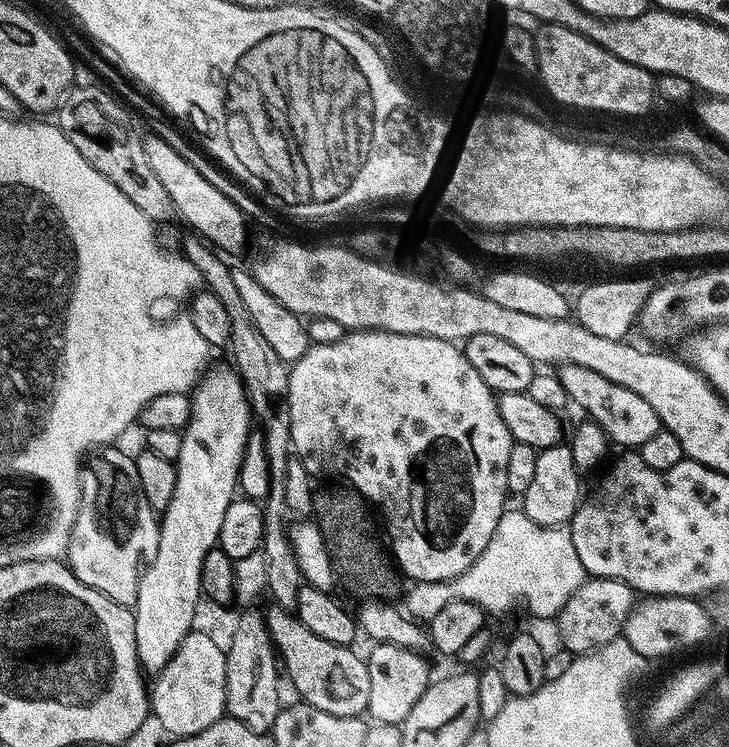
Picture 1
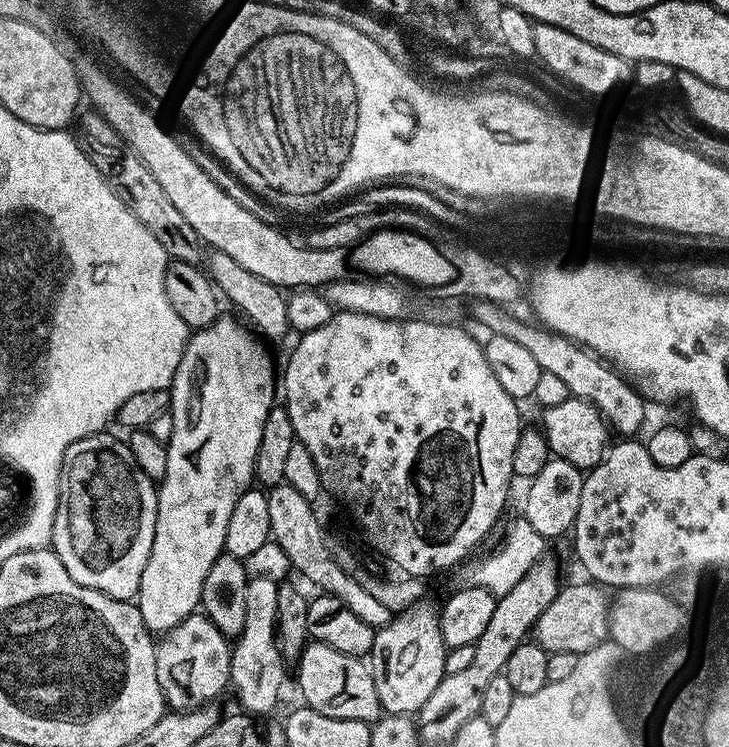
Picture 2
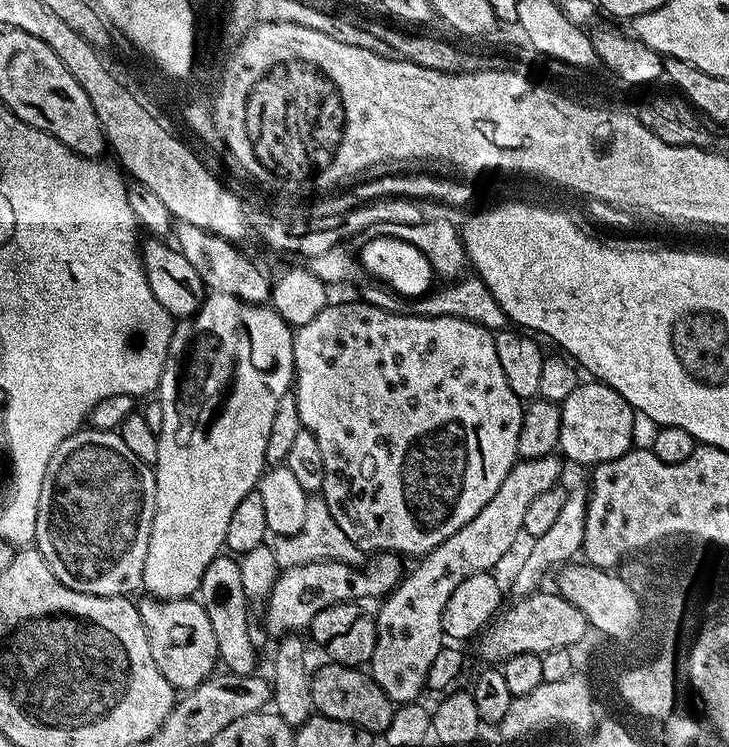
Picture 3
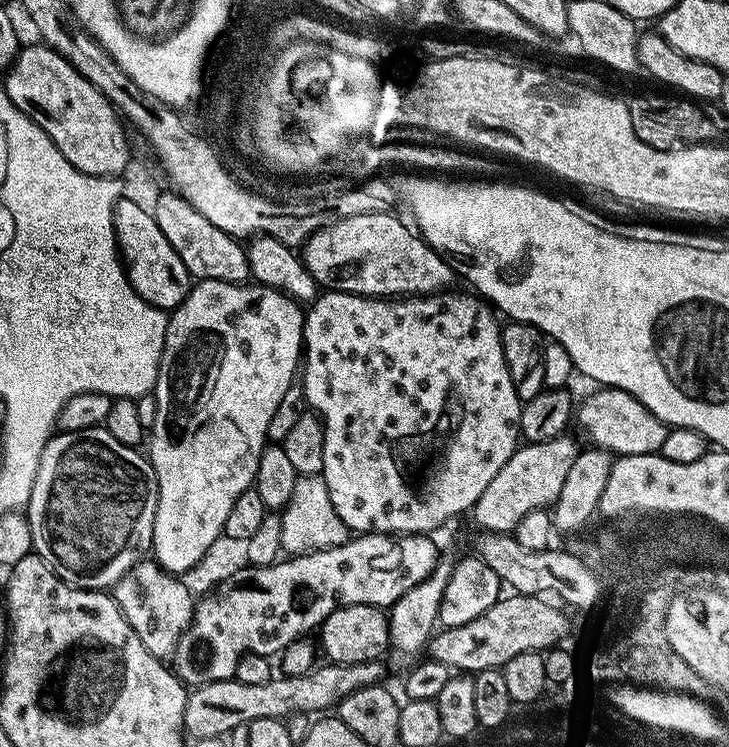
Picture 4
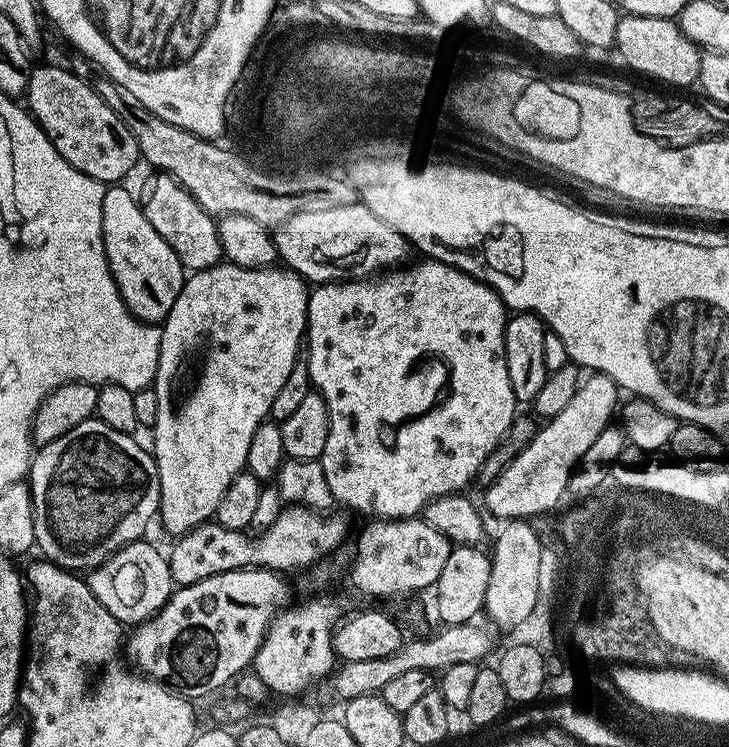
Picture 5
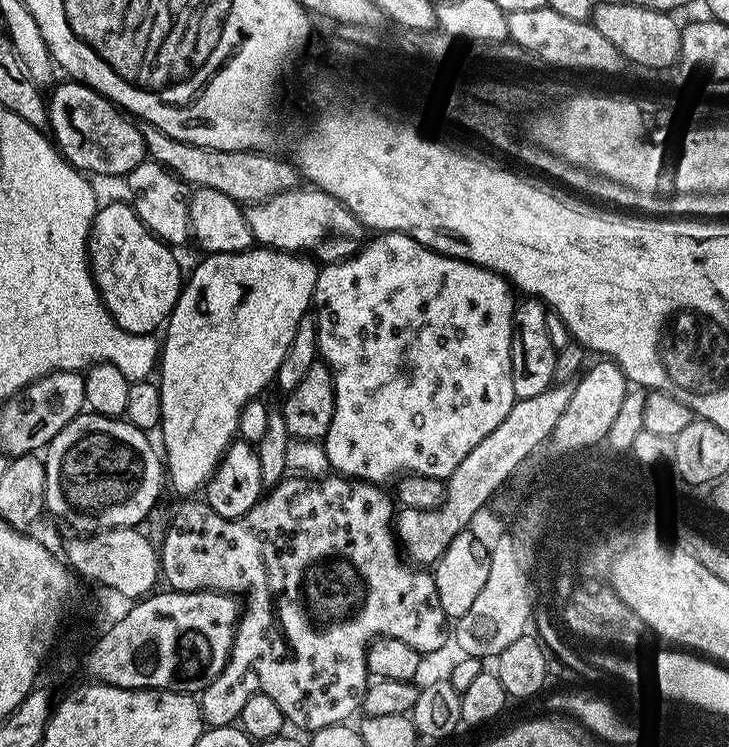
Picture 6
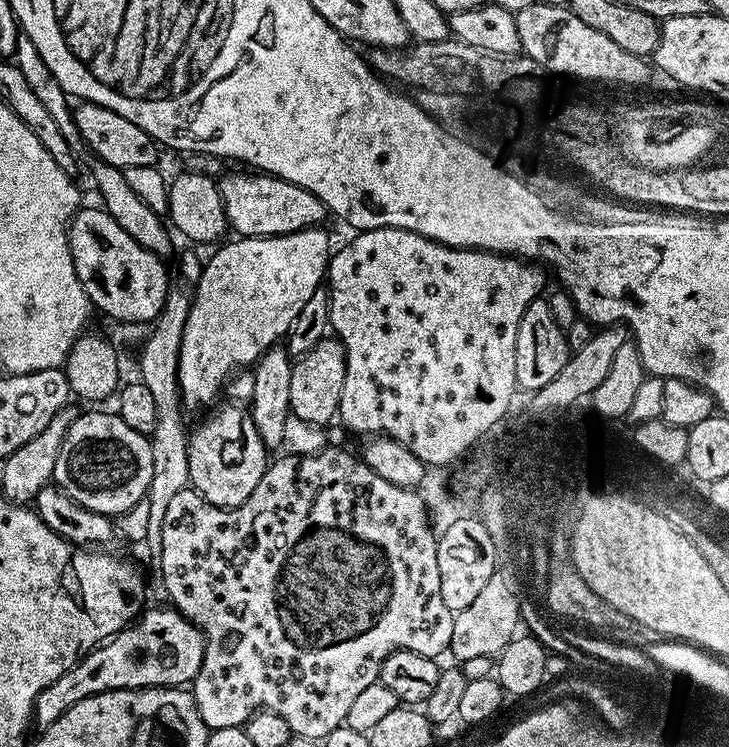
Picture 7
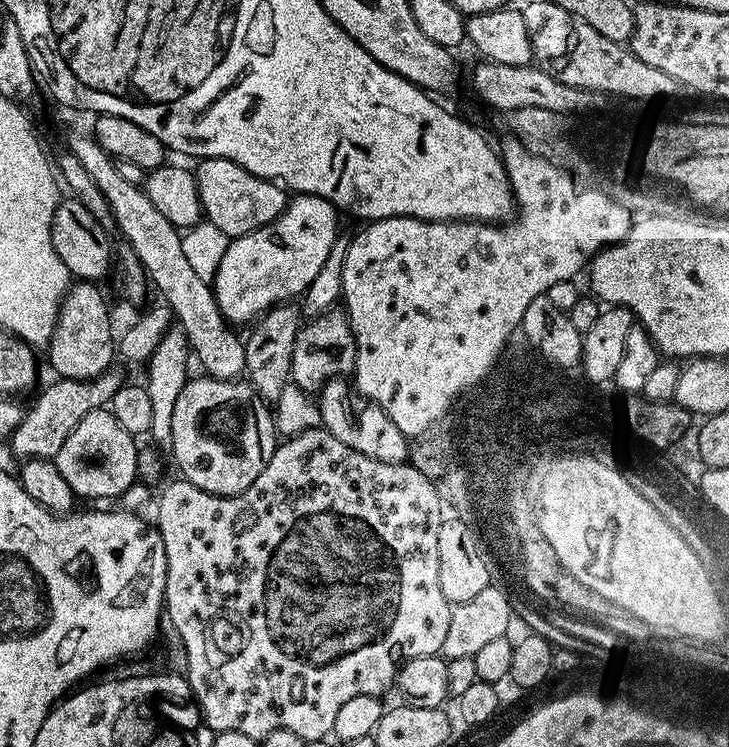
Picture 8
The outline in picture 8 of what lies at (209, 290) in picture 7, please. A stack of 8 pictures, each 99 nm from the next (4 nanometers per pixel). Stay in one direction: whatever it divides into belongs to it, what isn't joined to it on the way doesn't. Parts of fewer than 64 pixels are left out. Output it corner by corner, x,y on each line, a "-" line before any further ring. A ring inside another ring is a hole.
296,194
285,203
278,218
274,218
258,230
235,237
222,256
214,279
216,301
225,320
233,326
239,324
248,326
263,316
268,309
275,308
277,304
292,302
303,297
310,282
318,278
318,270
322,270
322,266
326,264
330,246
334,246
334,242
338,239
339,232
336,231
340,228
339,218
341,219
338,209
326,198

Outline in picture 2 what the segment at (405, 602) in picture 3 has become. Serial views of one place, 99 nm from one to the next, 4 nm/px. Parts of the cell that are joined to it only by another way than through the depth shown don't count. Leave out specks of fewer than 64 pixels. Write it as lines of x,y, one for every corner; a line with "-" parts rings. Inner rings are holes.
427,602
413,604
399,613
382,628
376,629
376,637
366,663
374,678
374,690
378,690
381,709
394,714
419,713
430,694
438,690
445,678
444,667
448,649
444,646
440,629
440,614

